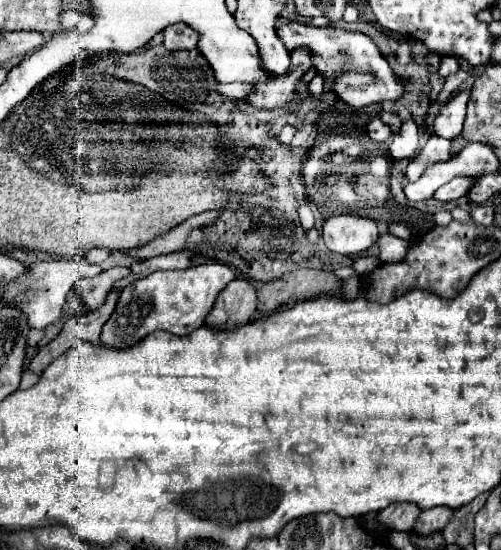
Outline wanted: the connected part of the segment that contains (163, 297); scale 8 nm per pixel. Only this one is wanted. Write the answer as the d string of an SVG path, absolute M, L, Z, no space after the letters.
M217 261L181 271L155 271L143 279L137 279L121 291L113 315L103 325L101 345L109 349L129 349L157 329L173 335L189 335L205 325L205 317L213 309L219 291L223 291L233 279L233 269Z

